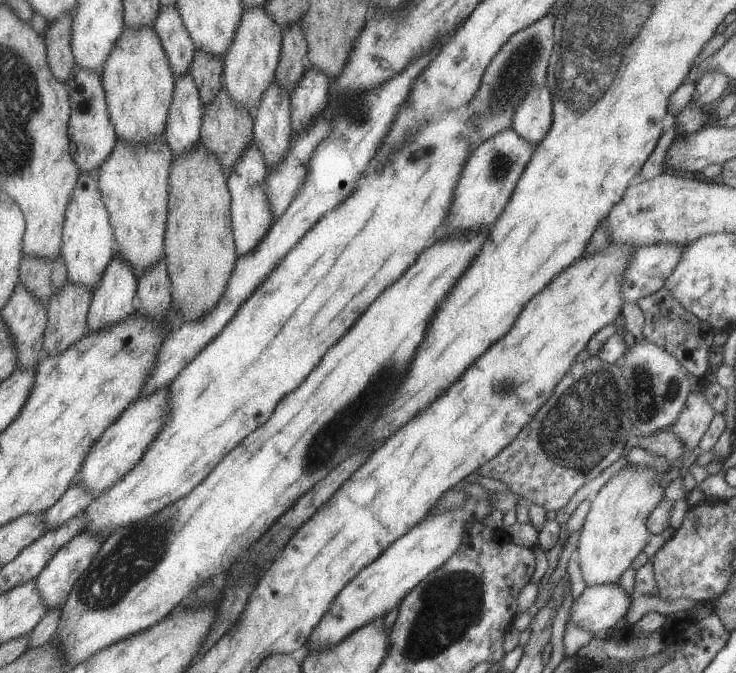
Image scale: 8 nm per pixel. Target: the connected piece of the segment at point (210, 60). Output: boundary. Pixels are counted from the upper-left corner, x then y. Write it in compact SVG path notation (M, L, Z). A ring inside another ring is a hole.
M195 49L188 72L195 82L202 104L207 106L215 98L219 88L222 88L222 57L209 56Z

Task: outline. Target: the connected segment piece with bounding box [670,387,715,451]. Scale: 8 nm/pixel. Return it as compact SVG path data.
M689 391L683 410L679 412L677 420L670 427L673 436L679 438L683 450L692 450L699 444L703 434L713 418L715 411L707 403L702 392Z

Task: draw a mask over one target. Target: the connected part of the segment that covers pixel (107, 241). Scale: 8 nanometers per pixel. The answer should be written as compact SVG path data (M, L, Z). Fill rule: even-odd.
M79 172L63 212L60 256L65 264L67 280L71 284L95 288L104 268L107 268L109 260L116 254L115 247L109 214L103 206L95 174Z

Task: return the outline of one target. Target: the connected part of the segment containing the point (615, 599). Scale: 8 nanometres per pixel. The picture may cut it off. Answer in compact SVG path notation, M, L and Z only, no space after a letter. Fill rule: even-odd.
M593 584L585 587L572 602L568 621L593 635L602 634L625 617L632 597L617 584Z

